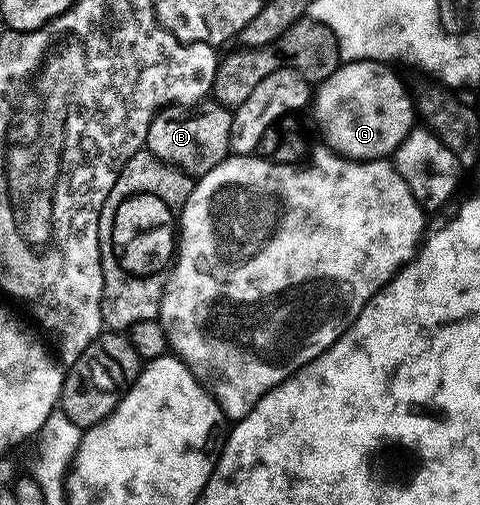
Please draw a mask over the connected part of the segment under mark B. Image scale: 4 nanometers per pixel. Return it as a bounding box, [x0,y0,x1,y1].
[146,101,232,175]

